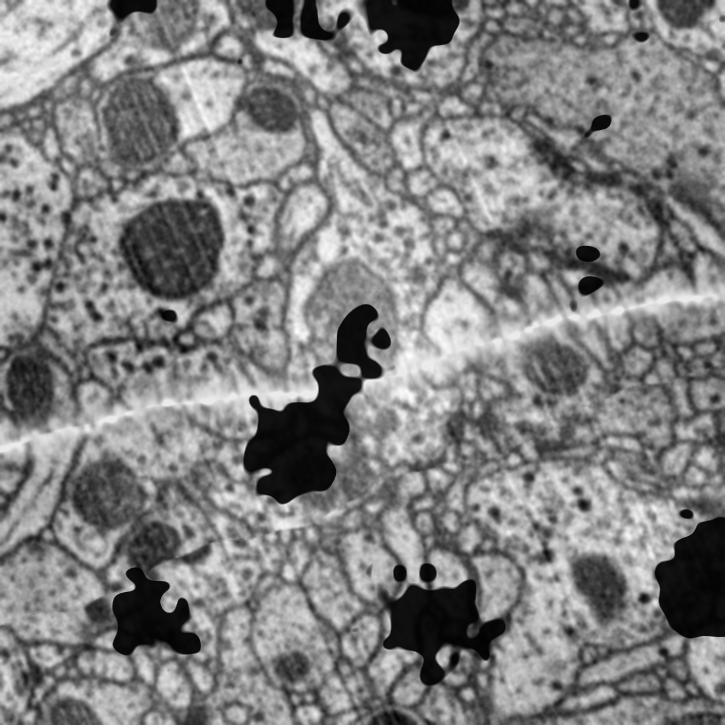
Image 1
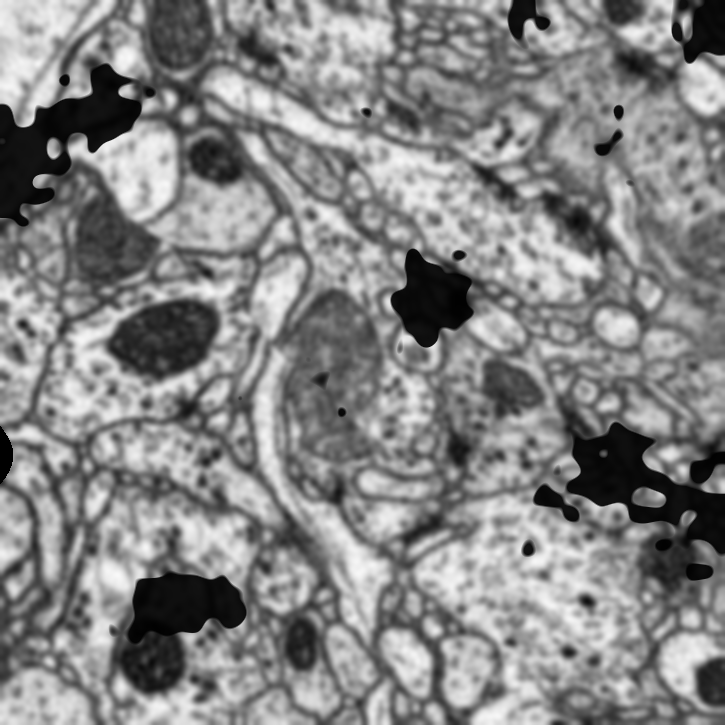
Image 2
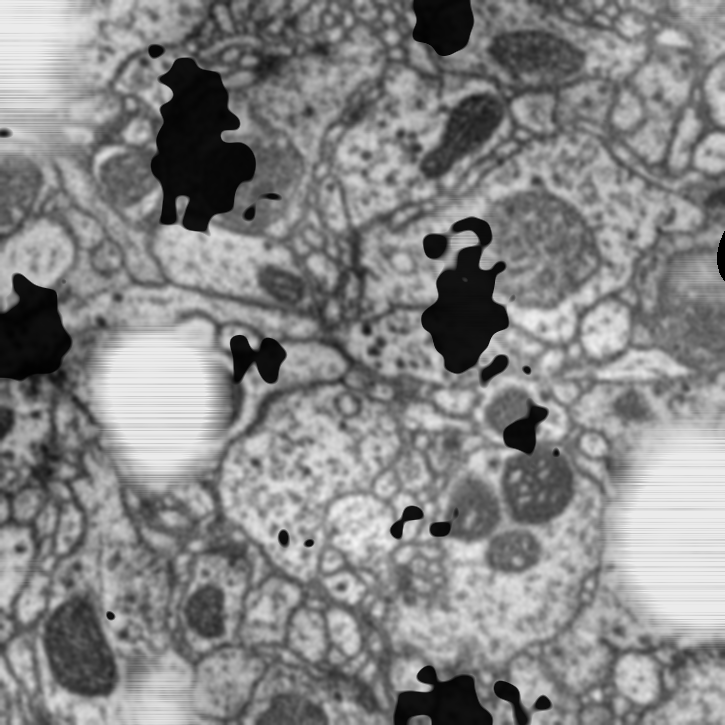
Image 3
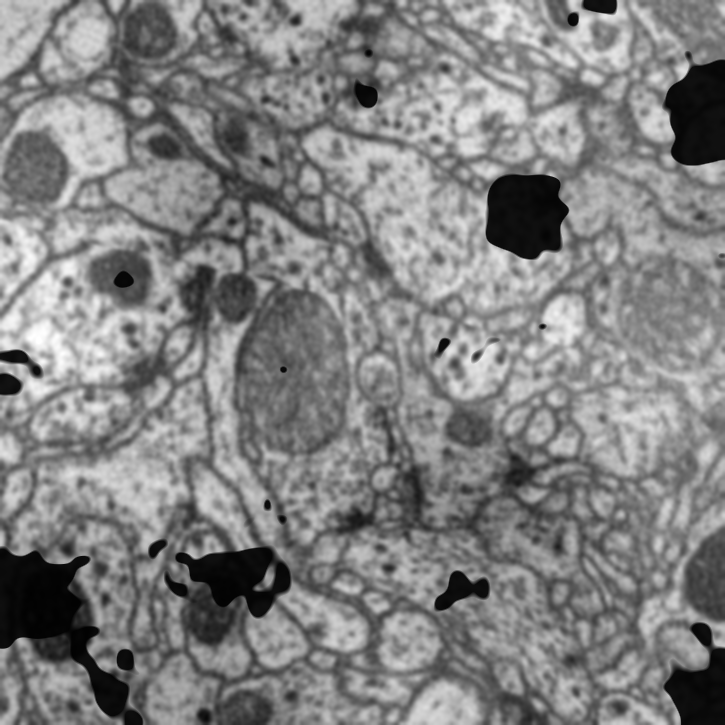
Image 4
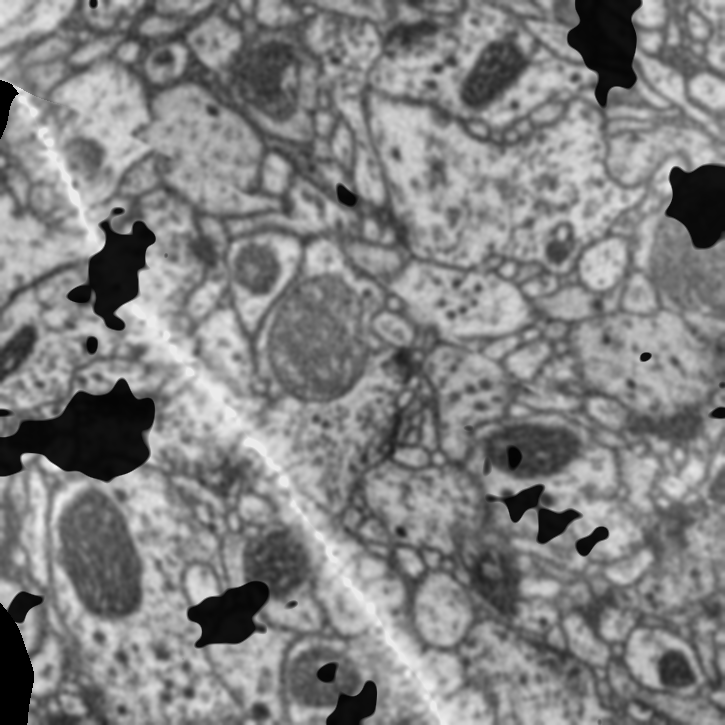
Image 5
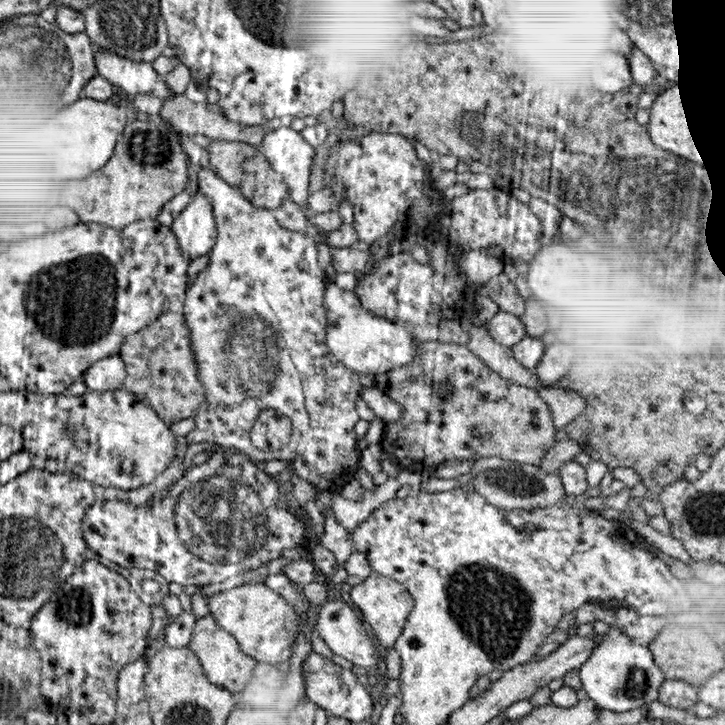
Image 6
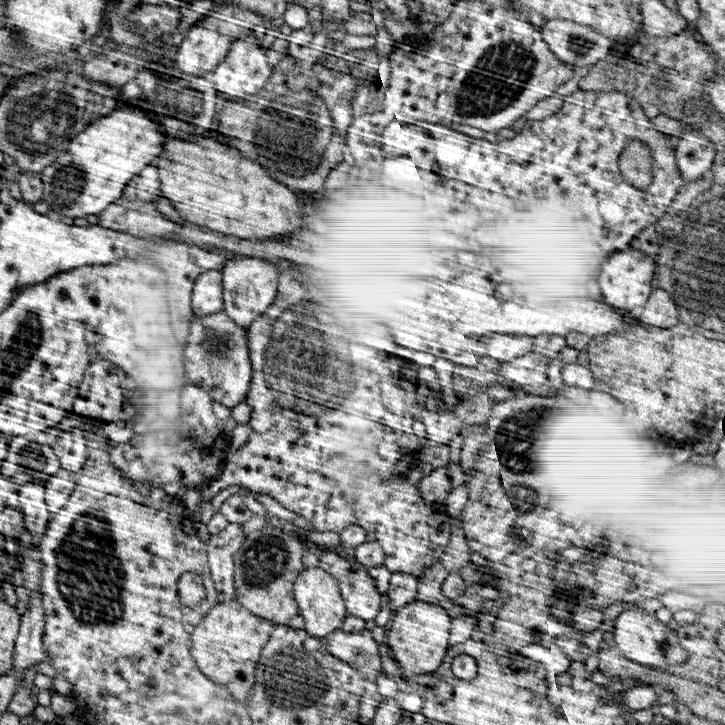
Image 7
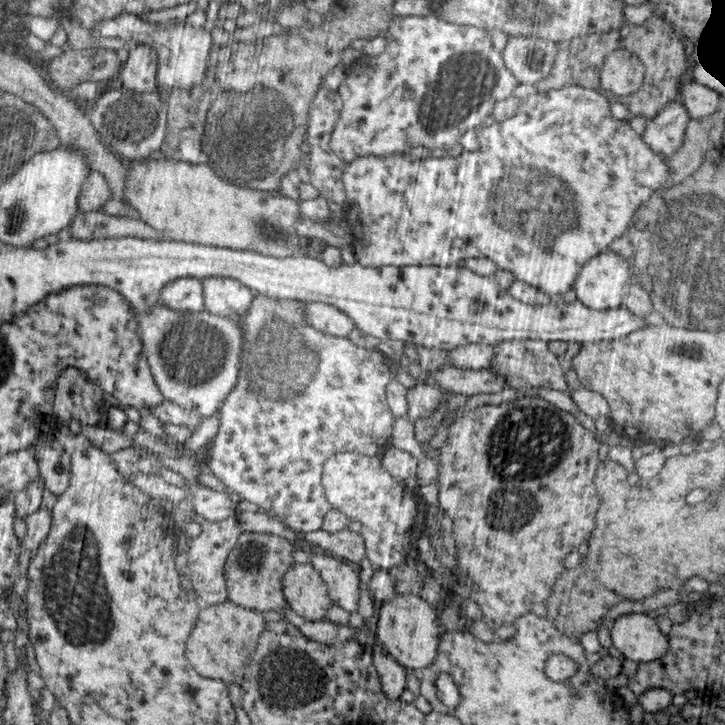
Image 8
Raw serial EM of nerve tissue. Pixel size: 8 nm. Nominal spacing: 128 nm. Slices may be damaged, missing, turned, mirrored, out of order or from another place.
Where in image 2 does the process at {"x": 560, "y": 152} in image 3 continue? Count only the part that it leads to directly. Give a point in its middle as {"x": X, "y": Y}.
{"x": 464, "y": 219}

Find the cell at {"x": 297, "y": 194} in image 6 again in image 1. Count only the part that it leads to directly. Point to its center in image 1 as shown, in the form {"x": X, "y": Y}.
{"x": 405, "y": 135}

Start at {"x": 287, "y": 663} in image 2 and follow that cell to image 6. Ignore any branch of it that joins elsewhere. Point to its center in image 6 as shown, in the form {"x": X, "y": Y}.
{"x": 223, "y": 663}

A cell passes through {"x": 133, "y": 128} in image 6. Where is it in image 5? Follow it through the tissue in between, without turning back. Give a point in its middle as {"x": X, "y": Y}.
{"x": 201, "y": 152}

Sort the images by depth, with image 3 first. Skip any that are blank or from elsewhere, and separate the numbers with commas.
3, 8, 7, 5, 4, 2, 1, 6

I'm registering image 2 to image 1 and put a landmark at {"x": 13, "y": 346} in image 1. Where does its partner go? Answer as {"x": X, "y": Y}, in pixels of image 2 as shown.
{"x": 12, "y": 433}

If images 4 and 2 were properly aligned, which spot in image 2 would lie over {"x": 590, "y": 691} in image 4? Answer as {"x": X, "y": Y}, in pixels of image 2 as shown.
{"x": 646, "y": 639}

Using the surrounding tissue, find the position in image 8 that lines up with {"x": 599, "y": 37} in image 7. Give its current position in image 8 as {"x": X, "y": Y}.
{"x": 553, "y": 41}

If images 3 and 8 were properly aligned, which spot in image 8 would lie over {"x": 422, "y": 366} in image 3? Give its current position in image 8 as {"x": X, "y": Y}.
{"x": 419, "y": 320}

